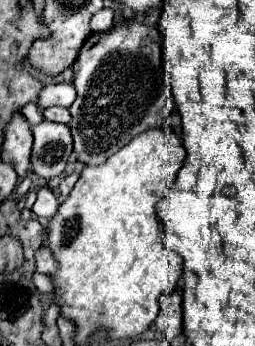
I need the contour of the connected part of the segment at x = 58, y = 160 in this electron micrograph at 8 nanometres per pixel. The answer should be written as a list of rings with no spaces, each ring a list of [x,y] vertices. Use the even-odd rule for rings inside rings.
[[[44,121],[32,127],[34,149],[32,149],[32,171],[40,177],[60,175],[72,153],[70,127],[62,123]]]

